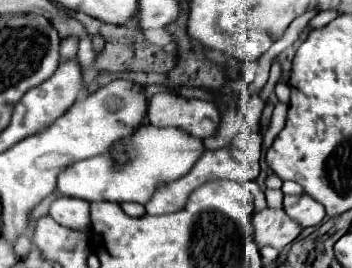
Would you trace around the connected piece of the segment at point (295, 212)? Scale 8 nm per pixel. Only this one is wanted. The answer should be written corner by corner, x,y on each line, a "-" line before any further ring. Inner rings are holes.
306,193
304,195
286,195
284,197
284,211
302,227
312,227
312,225
320,225
322,219
324,219
324,207
308,197

